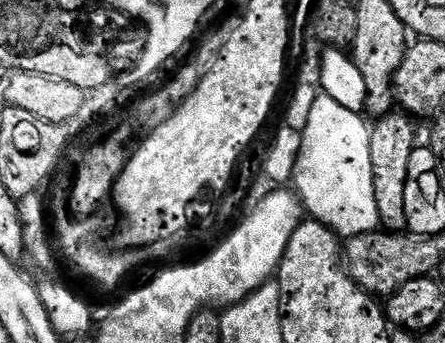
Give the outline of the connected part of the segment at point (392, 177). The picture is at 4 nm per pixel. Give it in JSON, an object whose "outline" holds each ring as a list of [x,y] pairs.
{"outline":[[[395,110],[386,113],[370,129],[372,191],[376,193],[376,210],[381,227],[391,232],[400,232],[406,228],[404,189],[408,186],[408,162],[412,162],[416,147],[413,123],[415,121],[405,111]]]}

